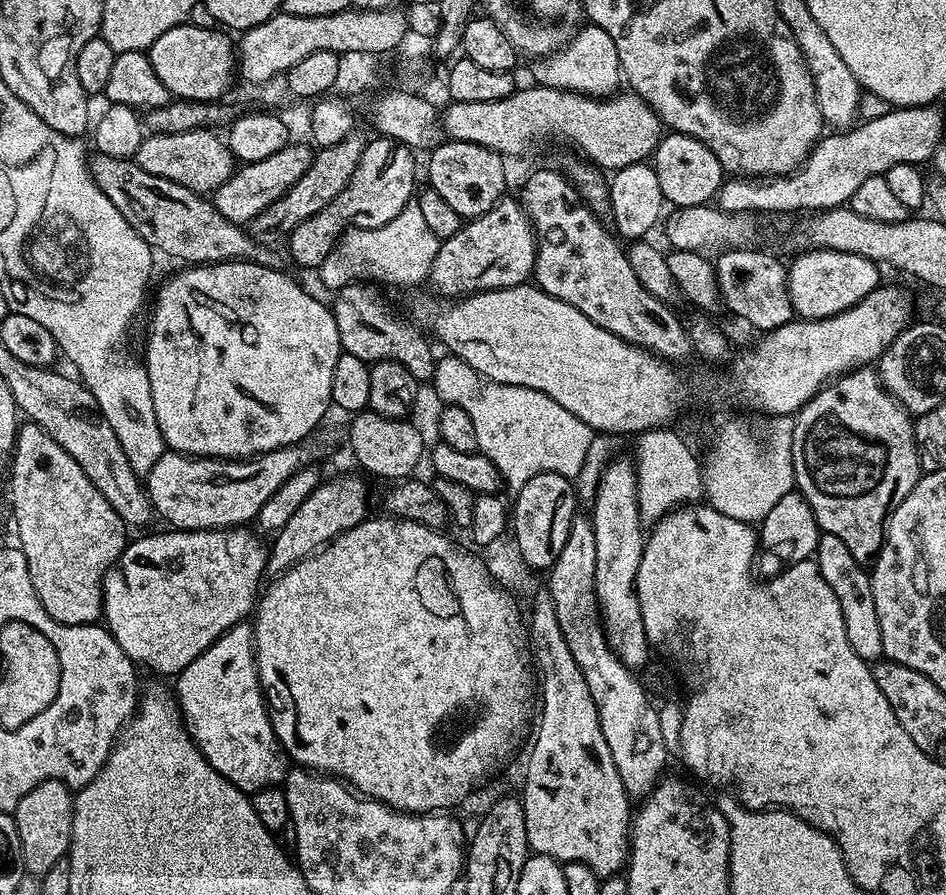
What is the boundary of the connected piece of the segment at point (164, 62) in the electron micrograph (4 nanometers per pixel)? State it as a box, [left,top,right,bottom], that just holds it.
[147,22,238,102]

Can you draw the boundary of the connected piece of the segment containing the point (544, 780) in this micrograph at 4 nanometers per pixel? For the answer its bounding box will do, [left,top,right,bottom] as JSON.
[522,590,630,878]

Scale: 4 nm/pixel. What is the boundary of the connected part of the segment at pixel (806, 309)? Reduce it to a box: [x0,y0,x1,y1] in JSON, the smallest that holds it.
[786,248,881,320]

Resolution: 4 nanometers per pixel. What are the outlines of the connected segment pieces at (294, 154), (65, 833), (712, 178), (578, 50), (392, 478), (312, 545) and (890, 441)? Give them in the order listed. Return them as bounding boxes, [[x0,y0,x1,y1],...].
[[214,142,314,225],[14,780,73,878],[650,131,726,208],[532,22,622,98],[348,410,426,482],[267,476,368,574],[790,366,921,565]]

